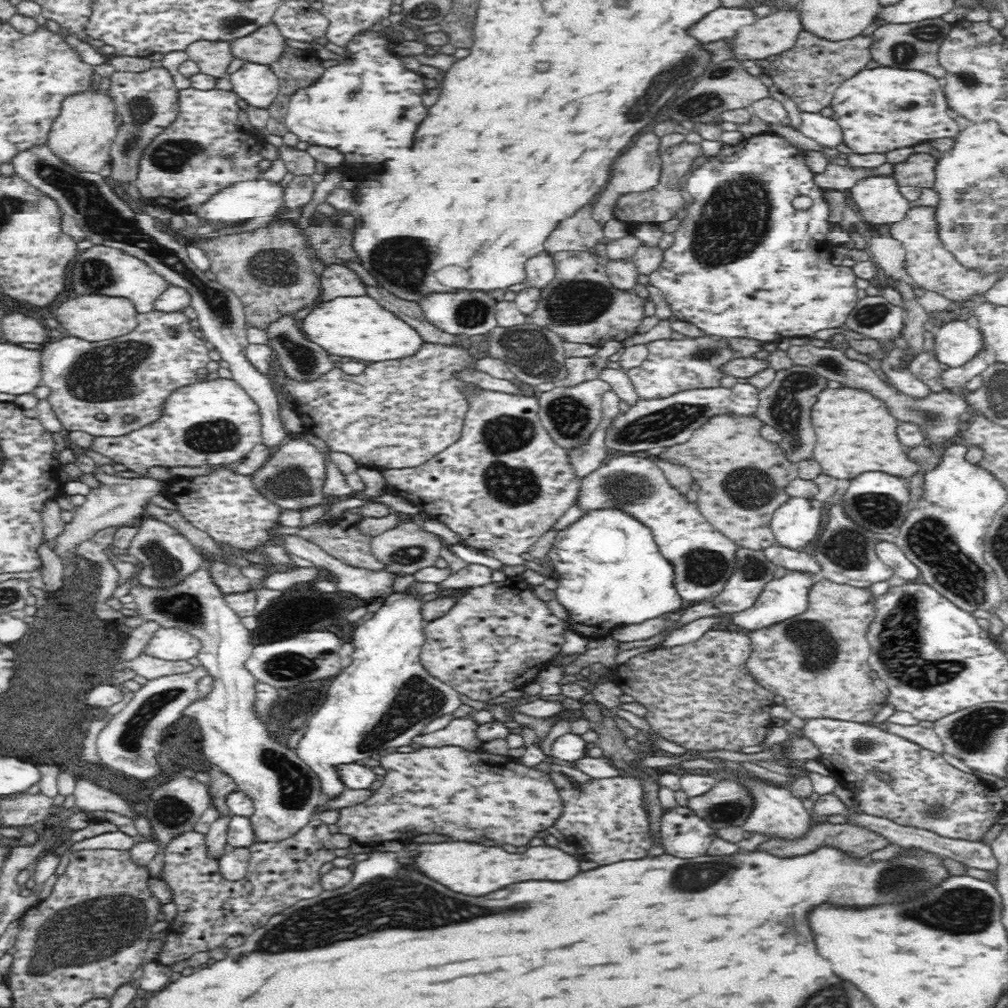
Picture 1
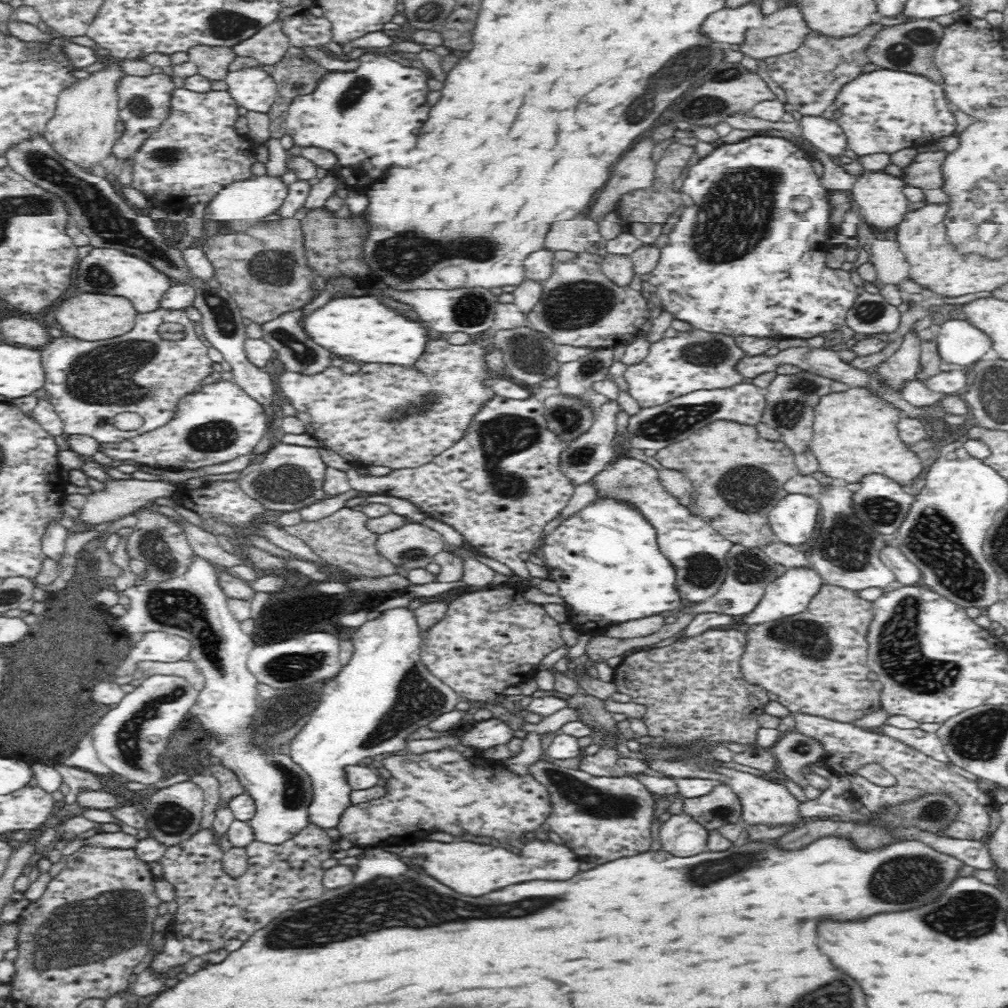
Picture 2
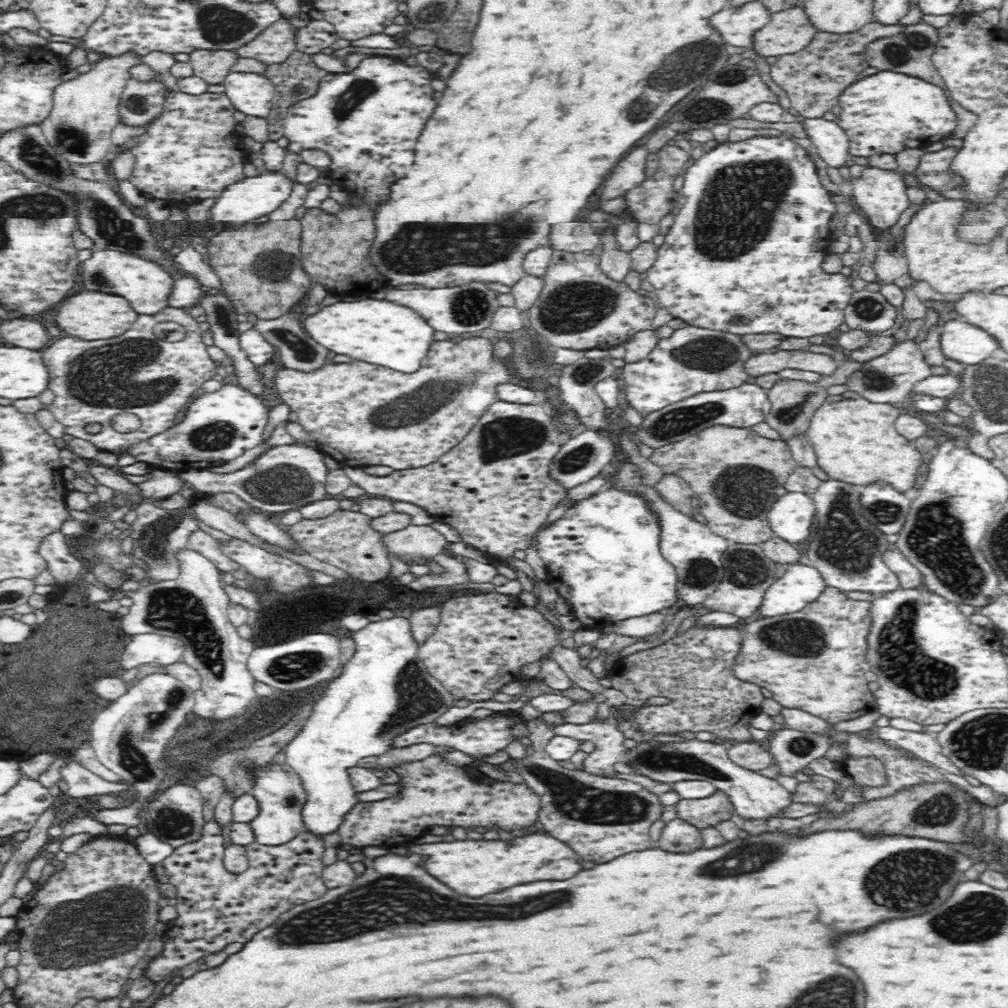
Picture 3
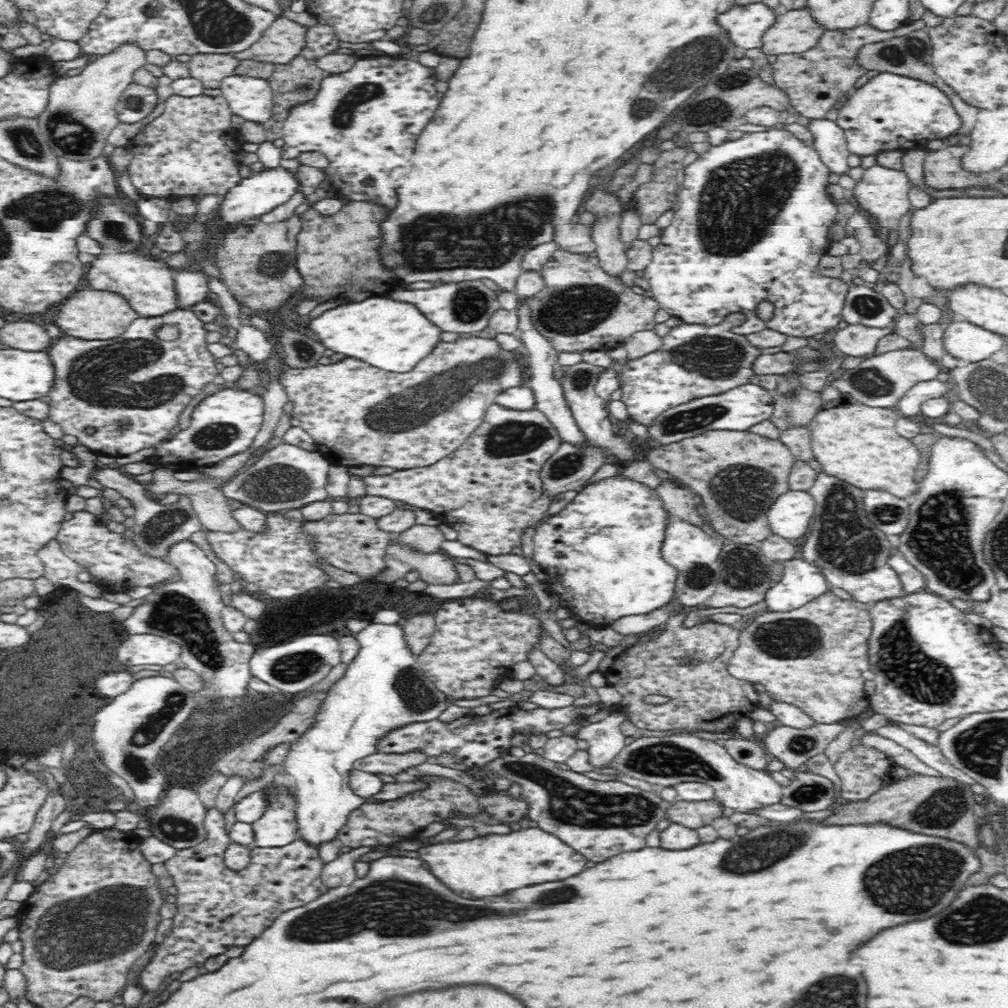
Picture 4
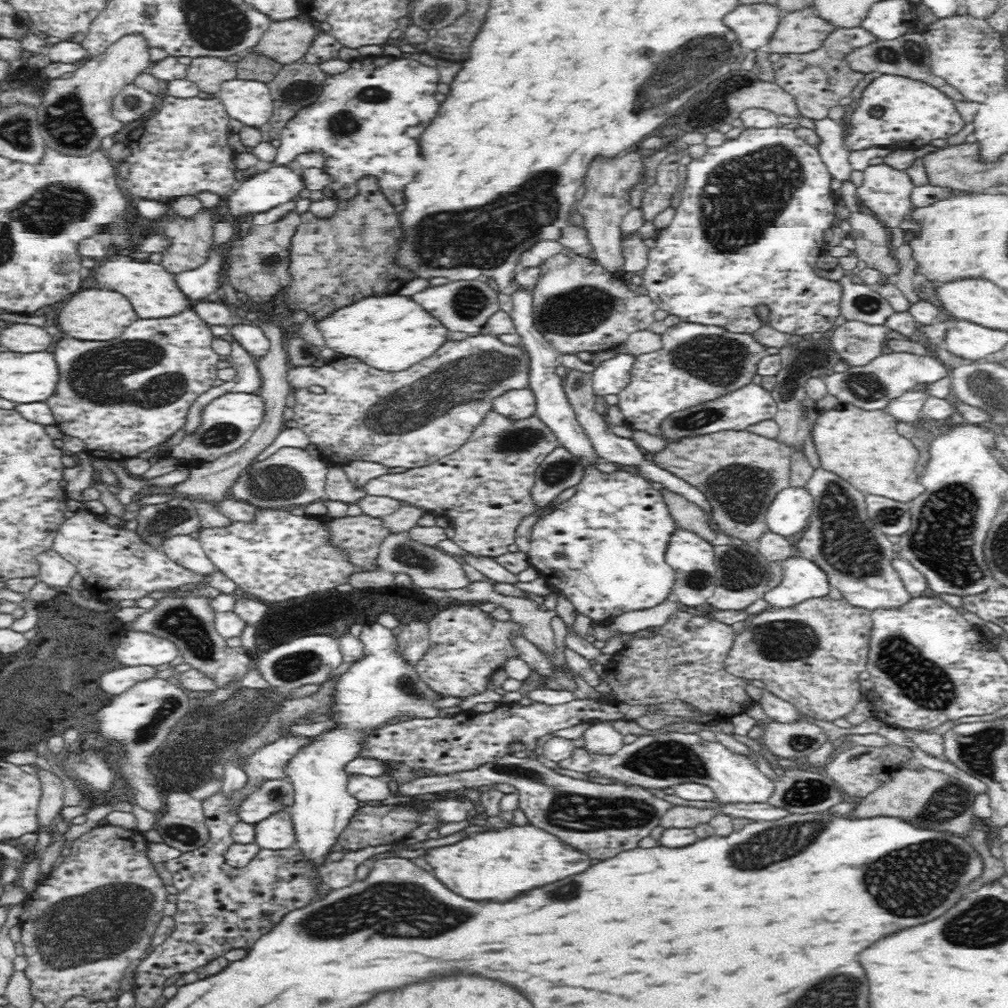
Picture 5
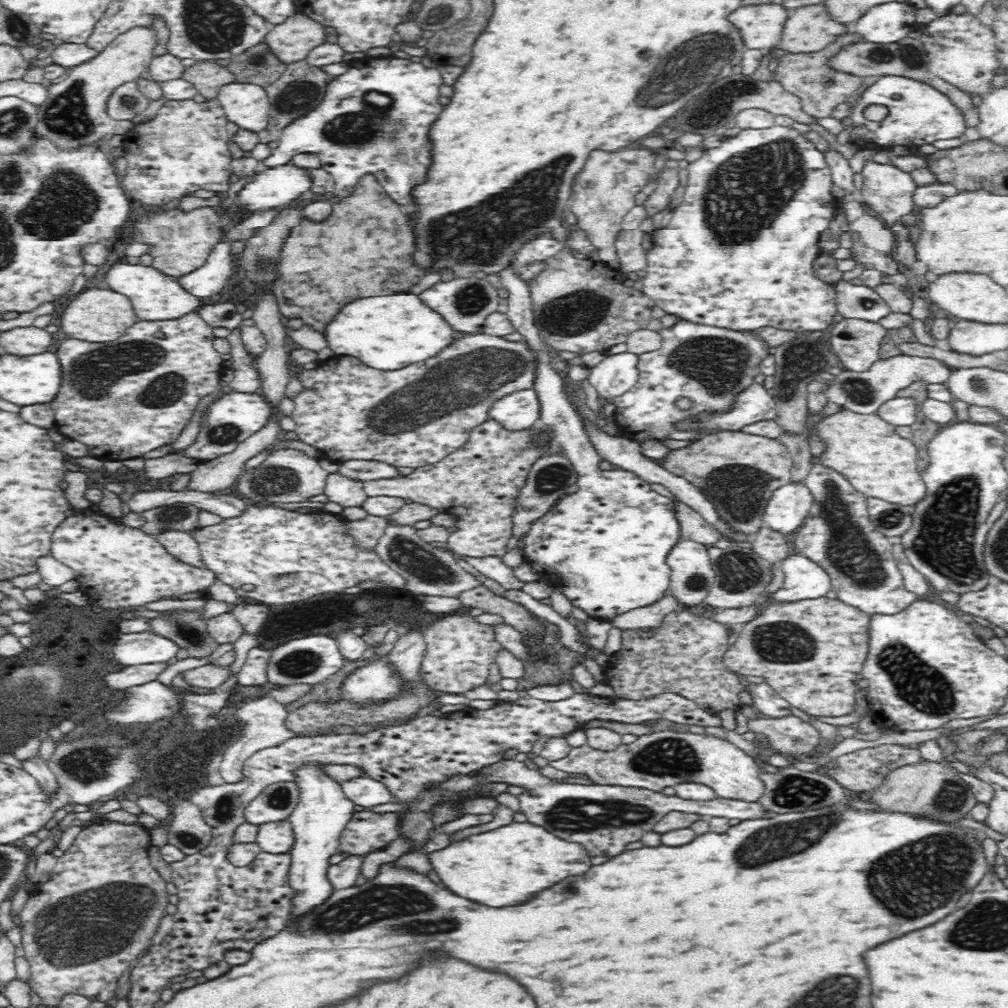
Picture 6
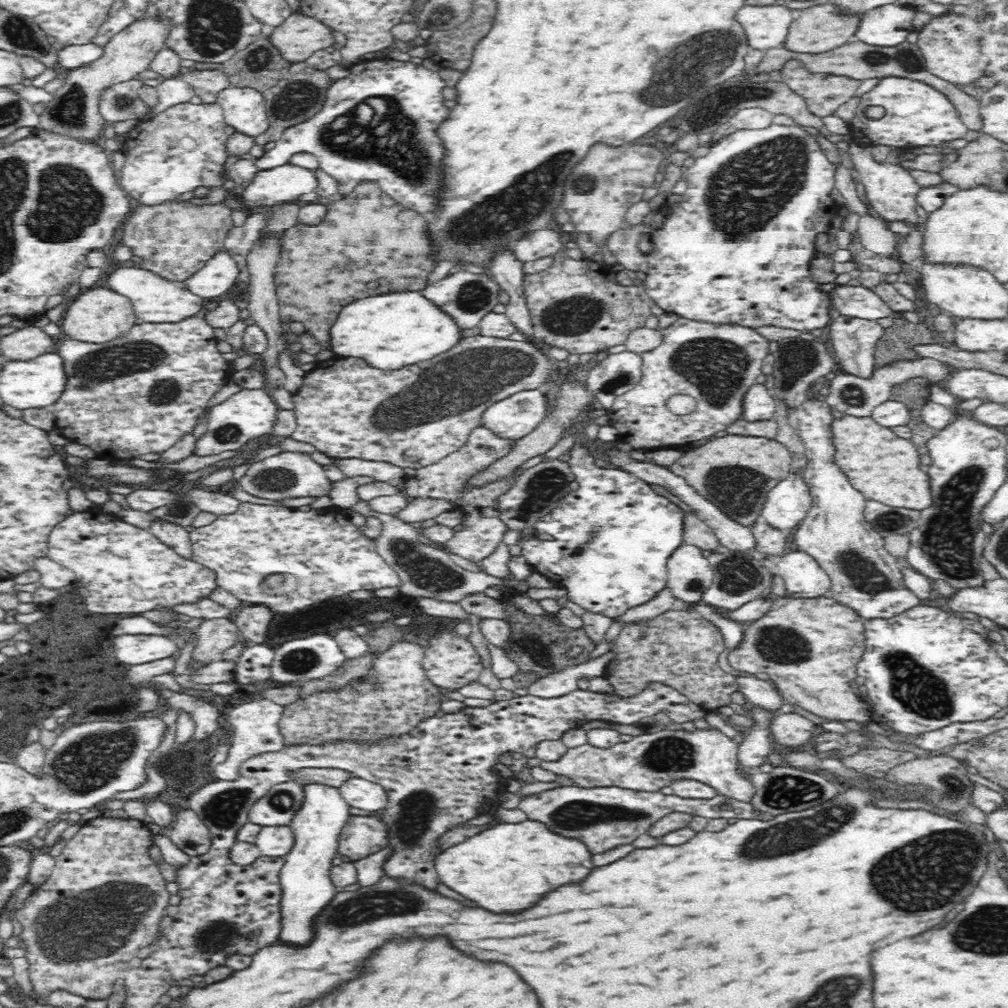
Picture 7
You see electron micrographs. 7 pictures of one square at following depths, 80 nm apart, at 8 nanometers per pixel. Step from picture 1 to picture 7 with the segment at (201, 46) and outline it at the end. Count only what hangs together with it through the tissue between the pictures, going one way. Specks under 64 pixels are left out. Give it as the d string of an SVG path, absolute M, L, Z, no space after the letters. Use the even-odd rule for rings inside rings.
M216 68L196 69L180 77L192 85L195 95L206 104L216 103L217 93L231 86L228 76Z

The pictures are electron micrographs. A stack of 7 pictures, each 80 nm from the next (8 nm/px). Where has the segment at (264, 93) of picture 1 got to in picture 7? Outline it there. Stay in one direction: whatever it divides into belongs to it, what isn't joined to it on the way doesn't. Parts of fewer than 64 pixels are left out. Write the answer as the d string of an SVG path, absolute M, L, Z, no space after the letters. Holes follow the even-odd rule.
M228 87L217 93L225 123L236 133L256 139L265 136L269 122L263 93L251 87Z

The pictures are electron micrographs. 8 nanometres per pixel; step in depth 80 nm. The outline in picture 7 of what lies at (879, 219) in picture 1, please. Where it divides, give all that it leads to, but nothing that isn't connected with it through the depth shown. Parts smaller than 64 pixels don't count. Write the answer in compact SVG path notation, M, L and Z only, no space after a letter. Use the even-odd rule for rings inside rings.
M855 142L849 145L847 151L850 154L852 169L858 170L859 178L864 184L868 205L874 208L885 222L890 223L894 220L904 220L904 222L912 222L912 224L920 222L916 210L919 205L917 196L921 187L906 167L900 165L898 160L876 162L872 156L872 147L858 145Z

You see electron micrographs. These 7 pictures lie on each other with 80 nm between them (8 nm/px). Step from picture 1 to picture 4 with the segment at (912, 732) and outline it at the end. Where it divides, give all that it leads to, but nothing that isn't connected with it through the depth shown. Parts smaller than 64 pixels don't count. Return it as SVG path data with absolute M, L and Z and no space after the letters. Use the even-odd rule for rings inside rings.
M894 724L882 726L875 733L893 740L896 744L900 744L902 748L906 748L906 750L910 750L920 762L924 762L926 766L934 768L938 774L959 780L969 786L976 782L976 779L950 764L936 743L919 738Z

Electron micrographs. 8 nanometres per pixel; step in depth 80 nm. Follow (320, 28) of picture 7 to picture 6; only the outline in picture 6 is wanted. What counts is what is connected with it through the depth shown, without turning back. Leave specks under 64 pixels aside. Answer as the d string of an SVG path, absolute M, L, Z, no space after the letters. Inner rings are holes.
M296 12L286 18L284 23L275 25L274 29L266 34L264 41L282 62L288 64L305 60L316 46L322 46L324 42L332 40L321 23Z

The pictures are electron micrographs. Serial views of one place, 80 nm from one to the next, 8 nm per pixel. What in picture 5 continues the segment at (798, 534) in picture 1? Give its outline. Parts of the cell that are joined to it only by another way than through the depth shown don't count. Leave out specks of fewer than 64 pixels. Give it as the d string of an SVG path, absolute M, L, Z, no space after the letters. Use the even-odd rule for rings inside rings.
M788 485L768 506L765 522L770 531L789 537L801 531L813 510L813 496L806 487Z

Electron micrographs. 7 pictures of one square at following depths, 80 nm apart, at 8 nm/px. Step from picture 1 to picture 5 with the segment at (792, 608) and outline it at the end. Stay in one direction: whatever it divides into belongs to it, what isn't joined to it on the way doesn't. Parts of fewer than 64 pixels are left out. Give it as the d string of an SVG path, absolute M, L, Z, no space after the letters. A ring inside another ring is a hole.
M790 557L779 562L783 578L763 598L769 607L784 608L799 602L822 598L831 589L829 575L816 562L804 557Z

